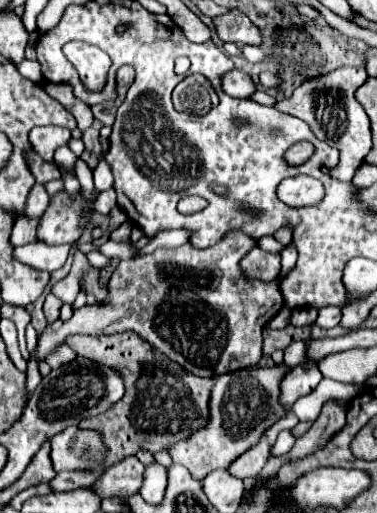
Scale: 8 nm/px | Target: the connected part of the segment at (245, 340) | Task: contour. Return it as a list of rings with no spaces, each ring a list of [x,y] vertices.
[[[237,231],[215,247],[195,249],[191,243],[159,247],[147,257],[149,265],[137,261],[119,265],[115,271],[119,275],[111,275],[107,287],[107,305],[73,309],[69,321],[57,319],[39,333],[37,347],[27,363],[27,399],[41,381],[39,361],[75,333],[111,335],[131,329],[171,361],[199,377],[215,377],[255,365],[263,355],[261,329],[283,307],[283,297],[277,281],[247,285],[239,261],[251,251],[253,243],[251,237]]]

